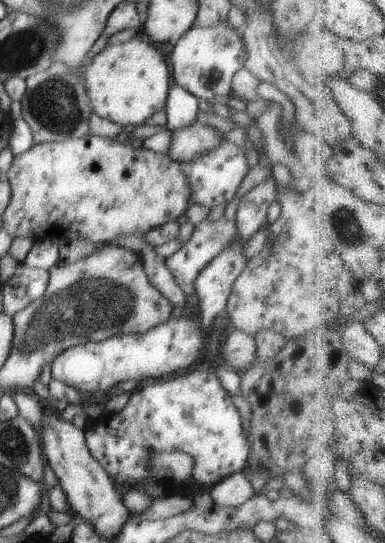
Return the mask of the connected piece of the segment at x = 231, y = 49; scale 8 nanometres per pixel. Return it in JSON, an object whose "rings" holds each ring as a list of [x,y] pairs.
{"rings":[[[228,21],[214,23],[212,27],[193,24],[172,49],[172,77],[180,87],[190,91],[198,99],[226,98],[232,94],[232,77],[245,65],[247,57],[241,32],[234,30]]]}

